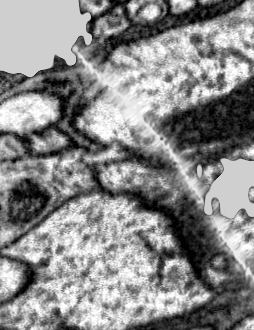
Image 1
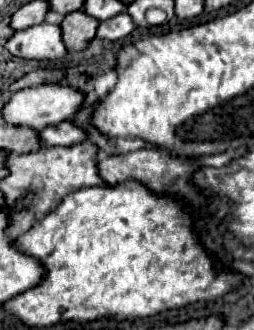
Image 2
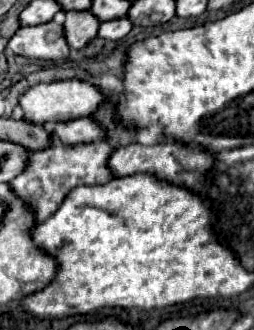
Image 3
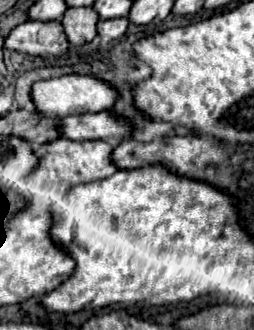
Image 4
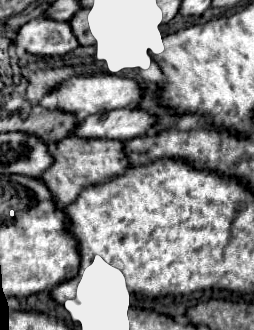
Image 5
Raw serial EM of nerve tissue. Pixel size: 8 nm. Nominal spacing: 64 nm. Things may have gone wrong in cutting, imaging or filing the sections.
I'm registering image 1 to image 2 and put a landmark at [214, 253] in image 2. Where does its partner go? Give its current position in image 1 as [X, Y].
[218, 255]

